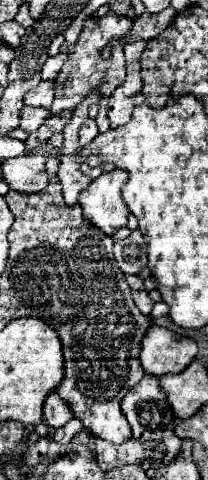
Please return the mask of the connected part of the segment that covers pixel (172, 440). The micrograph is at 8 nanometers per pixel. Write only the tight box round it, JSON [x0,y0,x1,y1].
[163,425,181,463]

